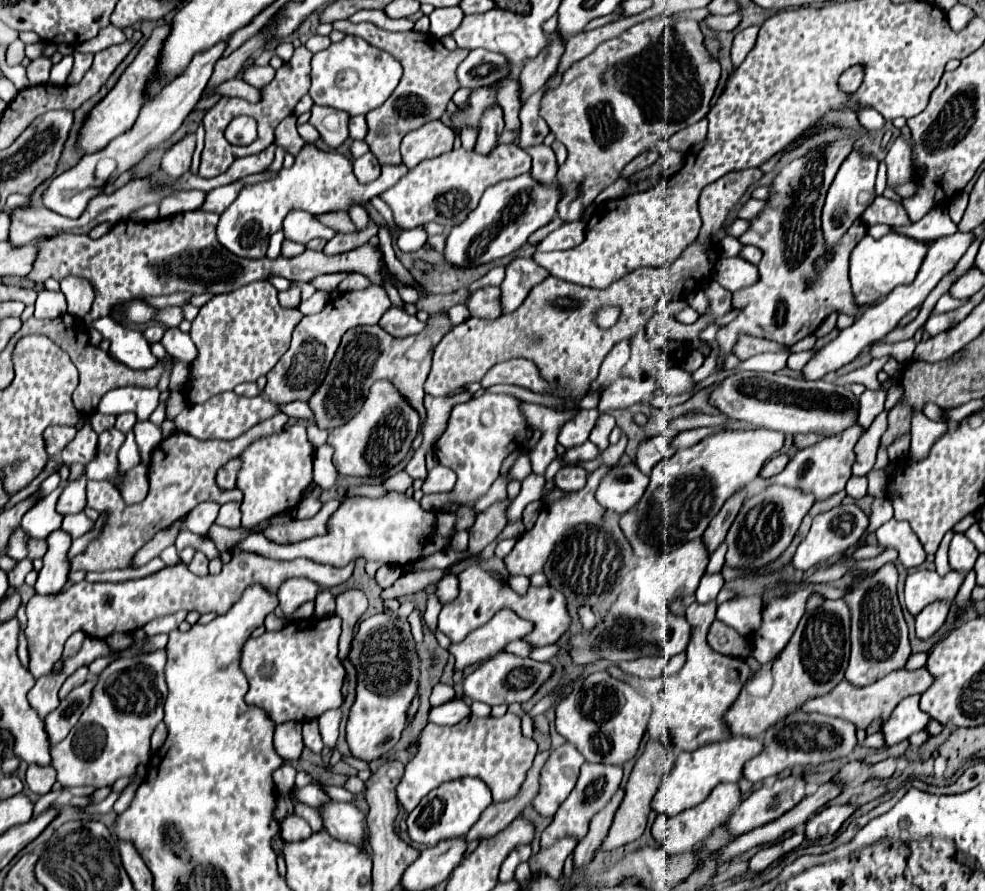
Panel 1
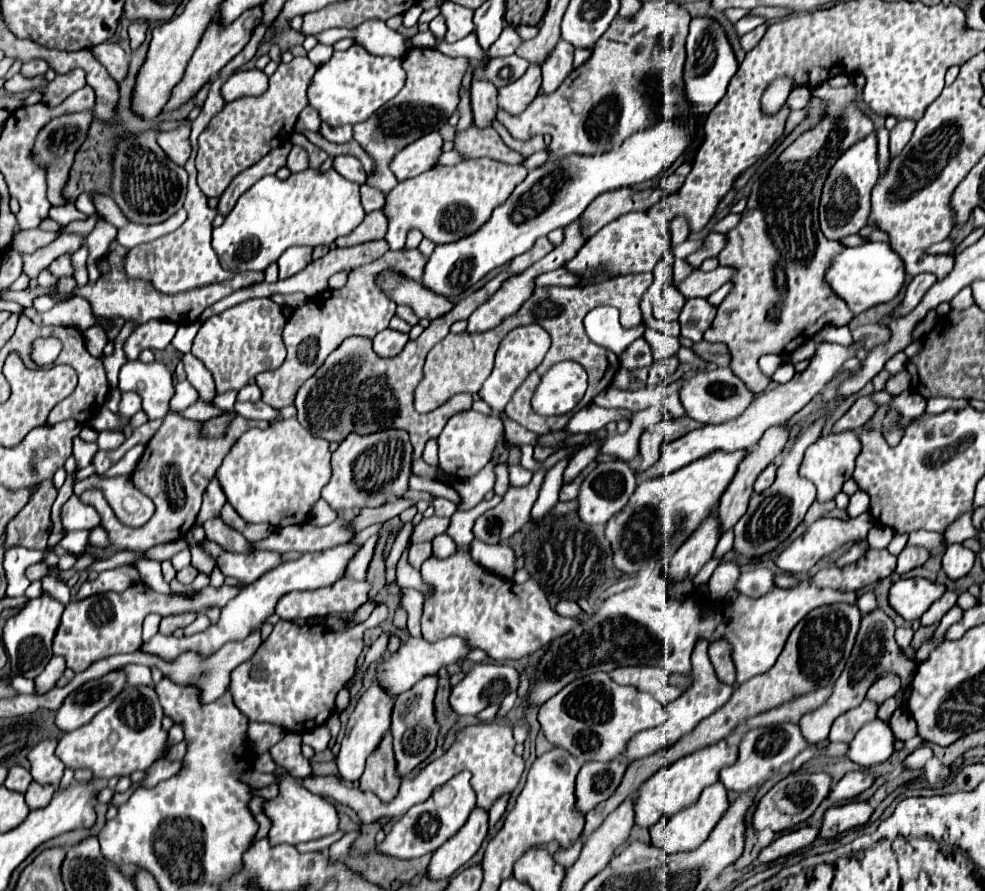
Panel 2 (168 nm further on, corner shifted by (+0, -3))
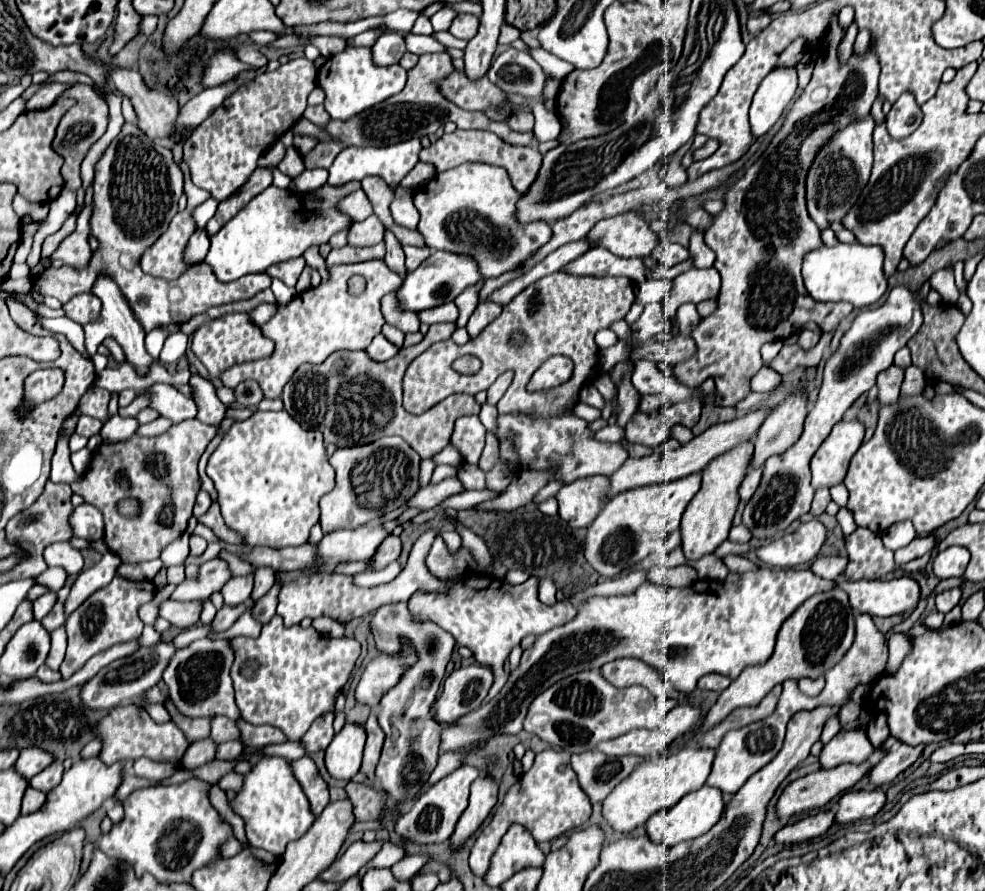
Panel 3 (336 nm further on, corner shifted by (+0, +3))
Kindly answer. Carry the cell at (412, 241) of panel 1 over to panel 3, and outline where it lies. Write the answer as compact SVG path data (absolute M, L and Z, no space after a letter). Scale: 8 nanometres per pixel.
M397 186L395 200L391 204L391 214L397 224L413 230L413 228L417 228L417 222L419 222L419 210L415 208L411 196L413 196L413 190Z

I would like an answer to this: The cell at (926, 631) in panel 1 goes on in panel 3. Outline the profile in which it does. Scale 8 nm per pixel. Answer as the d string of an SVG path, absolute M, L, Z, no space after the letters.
M951 588L951 590L947 590L947 592L937 594L935 604L937 604L937 610L939 610L939 612L947 614L959 600L961 600L961 590L959 590L959 588Z

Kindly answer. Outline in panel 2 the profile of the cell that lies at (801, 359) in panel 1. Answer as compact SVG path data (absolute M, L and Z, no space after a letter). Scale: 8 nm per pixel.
M781 364L781 366L775 370L775 374L771 376L771 382L775 382L775 384L787 384L787 382L793 378L793 374L795 374L793 364Z

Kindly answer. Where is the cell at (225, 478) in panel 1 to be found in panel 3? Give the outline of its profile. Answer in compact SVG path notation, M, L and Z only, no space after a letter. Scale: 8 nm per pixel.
M199 490L197 502L195 502L195 508L193 508L193 516L195 516L195 518L203 516L203 514L209 510L209 506L211 506L211 496L209 496L209 492Z

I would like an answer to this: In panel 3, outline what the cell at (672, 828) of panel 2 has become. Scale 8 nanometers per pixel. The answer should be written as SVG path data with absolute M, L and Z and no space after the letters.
M705 784L697 792L683 796L673 808L659 810L657 814L653 814L647 820L645 828L653 842L661 842L665 846L675 846L683 840L693 840L693 838L709 832L715 826L715 822L721 818L721 812L723 812L723 792Z

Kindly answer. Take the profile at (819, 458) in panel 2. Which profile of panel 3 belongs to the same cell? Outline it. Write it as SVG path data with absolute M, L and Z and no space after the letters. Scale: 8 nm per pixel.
M841 420L833 426L827 440L823 440L817 454L813 454L811 458L813 488L821 488L821 486L831 488L843 482L849 460L863 442L863 434L865 434L865 428L857 420L851 420L851 422Z

